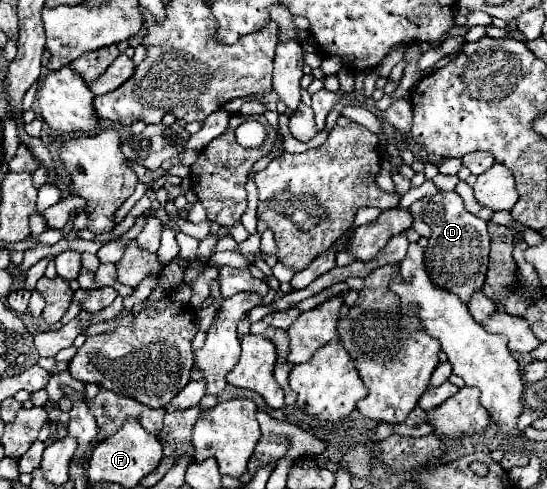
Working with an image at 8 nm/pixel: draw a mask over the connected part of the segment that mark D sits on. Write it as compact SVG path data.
M443 190L429 198L413 202L409 212L415 220L423 220L432 228L429 246L425 248L425 264L429 268L431 280L437 282L437 286L455 292L463 302L467 302L469 296L485 282L487 258L491 248L487 222L479 220L473 214L467 214L467 210L463 208L463 200L457 192Z

